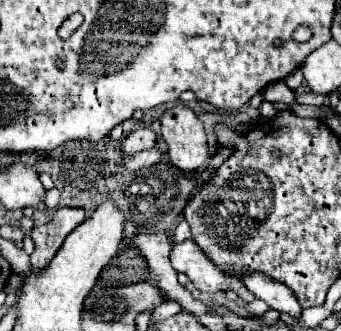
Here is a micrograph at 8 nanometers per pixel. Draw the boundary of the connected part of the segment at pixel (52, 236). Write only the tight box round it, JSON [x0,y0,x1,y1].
[31,207,85,269]

